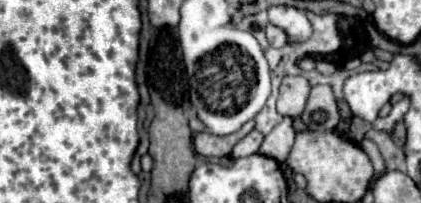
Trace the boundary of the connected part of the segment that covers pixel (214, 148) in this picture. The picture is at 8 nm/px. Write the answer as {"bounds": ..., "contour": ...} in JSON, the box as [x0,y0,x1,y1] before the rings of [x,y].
{"bounds":[195,122,251,158],"contour":[[[251,122],[243,124],[241,130],[227,134],[227,136],[215,136],[207,130],[195,134],[195,152],[205,156],[205,158],[223,158],[231,154],[231,148],[237,144],[237,140],[241,140],[247,132],[251,130]]]}

